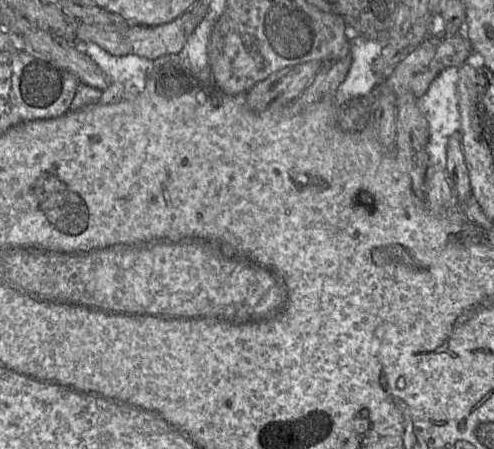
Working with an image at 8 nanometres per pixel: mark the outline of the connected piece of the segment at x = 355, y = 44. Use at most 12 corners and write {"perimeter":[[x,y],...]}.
{"perimeter":[[350,37],[352,64],[332,94],[341,104],[372,94],[380,81],[372,64],[388,43],[376,40]]}

